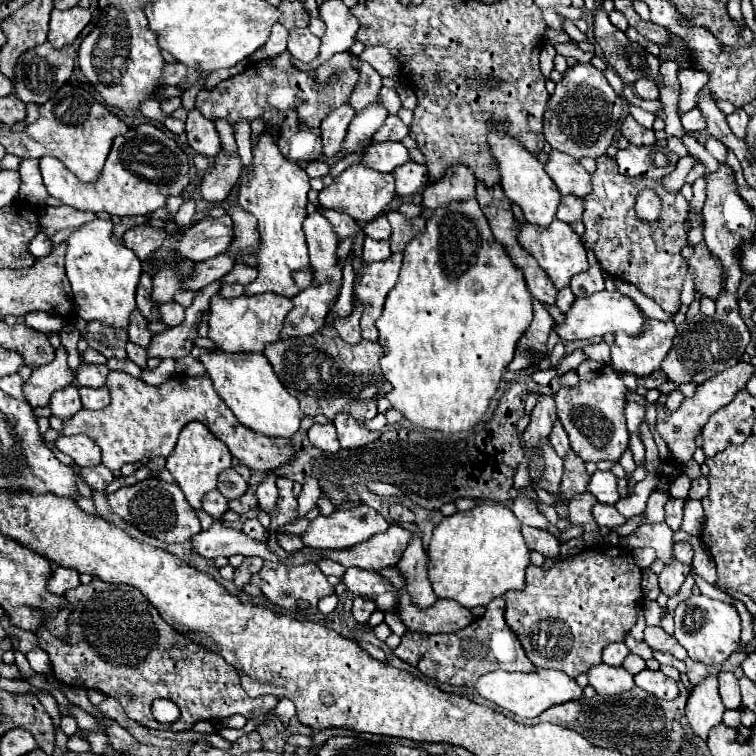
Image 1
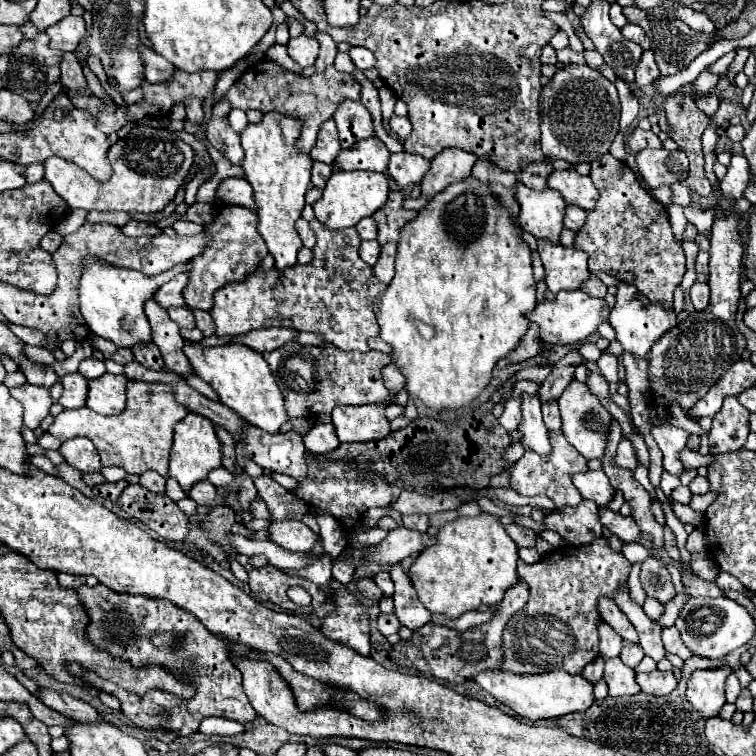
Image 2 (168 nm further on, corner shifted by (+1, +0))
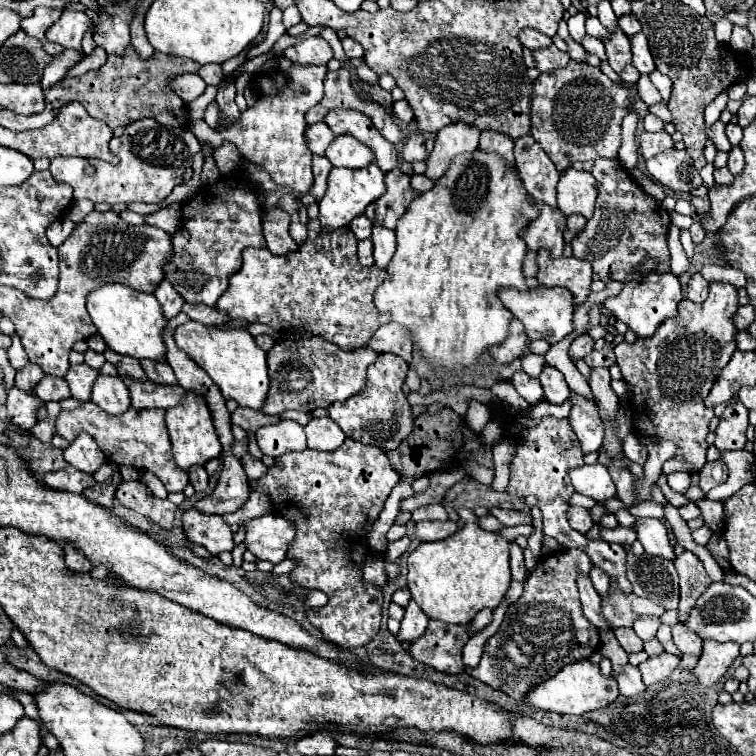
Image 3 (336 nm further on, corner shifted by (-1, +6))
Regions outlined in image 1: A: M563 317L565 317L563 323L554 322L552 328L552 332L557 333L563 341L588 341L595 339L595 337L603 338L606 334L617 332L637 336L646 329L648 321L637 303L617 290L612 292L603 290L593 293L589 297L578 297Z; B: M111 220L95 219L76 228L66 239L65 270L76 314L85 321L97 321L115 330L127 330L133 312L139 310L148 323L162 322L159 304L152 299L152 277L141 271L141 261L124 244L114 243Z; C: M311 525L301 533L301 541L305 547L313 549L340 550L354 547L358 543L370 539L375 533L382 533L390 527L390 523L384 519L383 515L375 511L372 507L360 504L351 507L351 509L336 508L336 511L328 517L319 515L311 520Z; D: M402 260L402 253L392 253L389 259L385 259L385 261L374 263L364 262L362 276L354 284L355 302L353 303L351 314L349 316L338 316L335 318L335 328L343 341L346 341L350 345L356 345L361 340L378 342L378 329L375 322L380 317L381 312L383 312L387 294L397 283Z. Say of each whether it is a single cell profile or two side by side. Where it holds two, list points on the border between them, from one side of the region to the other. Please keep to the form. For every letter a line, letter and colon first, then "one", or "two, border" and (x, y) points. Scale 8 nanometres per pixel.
A: one
B: two, border (142, 272), (135, 289), (136, 309)
C: one
D: two, border (355, 300), (358, 299), (363, 304), (363, 312), (359, 320), (362, 339)

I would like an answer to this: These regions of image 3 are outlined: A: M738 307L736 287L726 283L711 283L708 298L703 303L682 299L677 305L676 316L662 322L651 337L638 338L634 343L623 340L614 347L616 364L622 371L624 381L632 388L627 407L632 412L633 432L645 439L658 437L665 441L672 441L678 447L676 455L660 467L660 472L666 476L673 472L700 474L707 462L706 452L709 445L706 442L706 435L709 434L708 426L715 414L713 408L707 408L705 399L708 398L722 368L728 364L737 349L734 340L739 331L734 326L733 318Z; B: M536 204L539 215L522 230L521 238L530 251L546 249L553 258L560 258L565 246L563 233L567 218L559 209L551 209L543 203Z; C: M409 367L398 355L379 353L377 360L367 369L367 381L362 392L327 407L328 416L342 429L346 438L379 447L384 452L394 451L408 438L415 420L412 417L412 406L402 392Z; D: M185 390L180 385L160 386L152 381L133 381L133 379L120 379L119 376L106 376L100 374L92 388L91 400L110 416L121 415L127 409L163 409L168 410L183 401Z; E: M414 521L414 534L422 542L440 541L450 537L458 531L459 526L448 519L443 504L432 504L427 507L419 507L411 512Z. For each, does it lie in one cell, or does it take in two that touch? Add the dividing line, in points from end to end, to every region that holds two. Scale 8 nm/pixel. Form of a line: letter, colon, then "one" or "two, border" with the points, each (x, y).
A: one
B: one
C: one
D: two, border (123, 379), (129, 392), (131, 407)
E: two, border (448, 519), (421, 520), (416, 523)

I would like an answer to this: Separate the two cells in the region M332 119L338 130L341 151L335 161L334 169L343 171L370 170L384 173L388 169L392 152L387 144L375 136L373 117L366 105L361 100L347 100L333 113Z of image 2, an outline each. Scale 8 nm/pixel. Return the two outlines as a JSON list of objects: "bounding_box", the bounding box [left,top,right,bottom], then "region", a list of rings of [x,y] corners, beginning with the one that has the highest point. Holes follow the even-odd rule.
[{"bounding_box":[333,100,375,149],"region":[[[347,100],[333,113],[341,149],[350,149],[367,137],[375,136],[373,117],[361,100]]]},{"bounding_box":[333,136,392,173],"region":[[[377,136],[367,137],[350,149],[341,149],[333,161],[334,169],[343,171],[370,170],[384,173],[388,169],[392,152]]]}]

